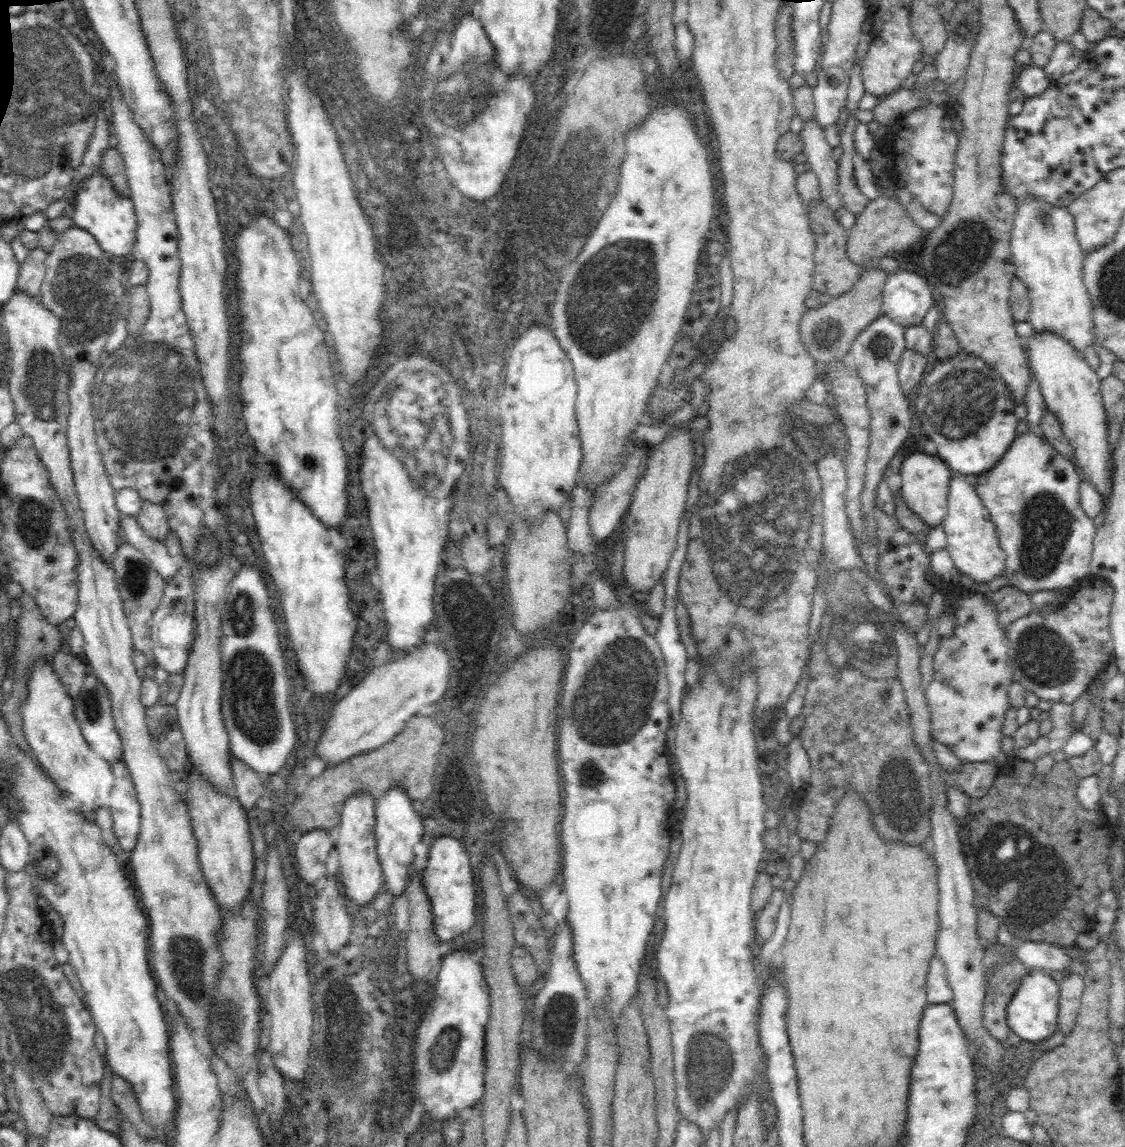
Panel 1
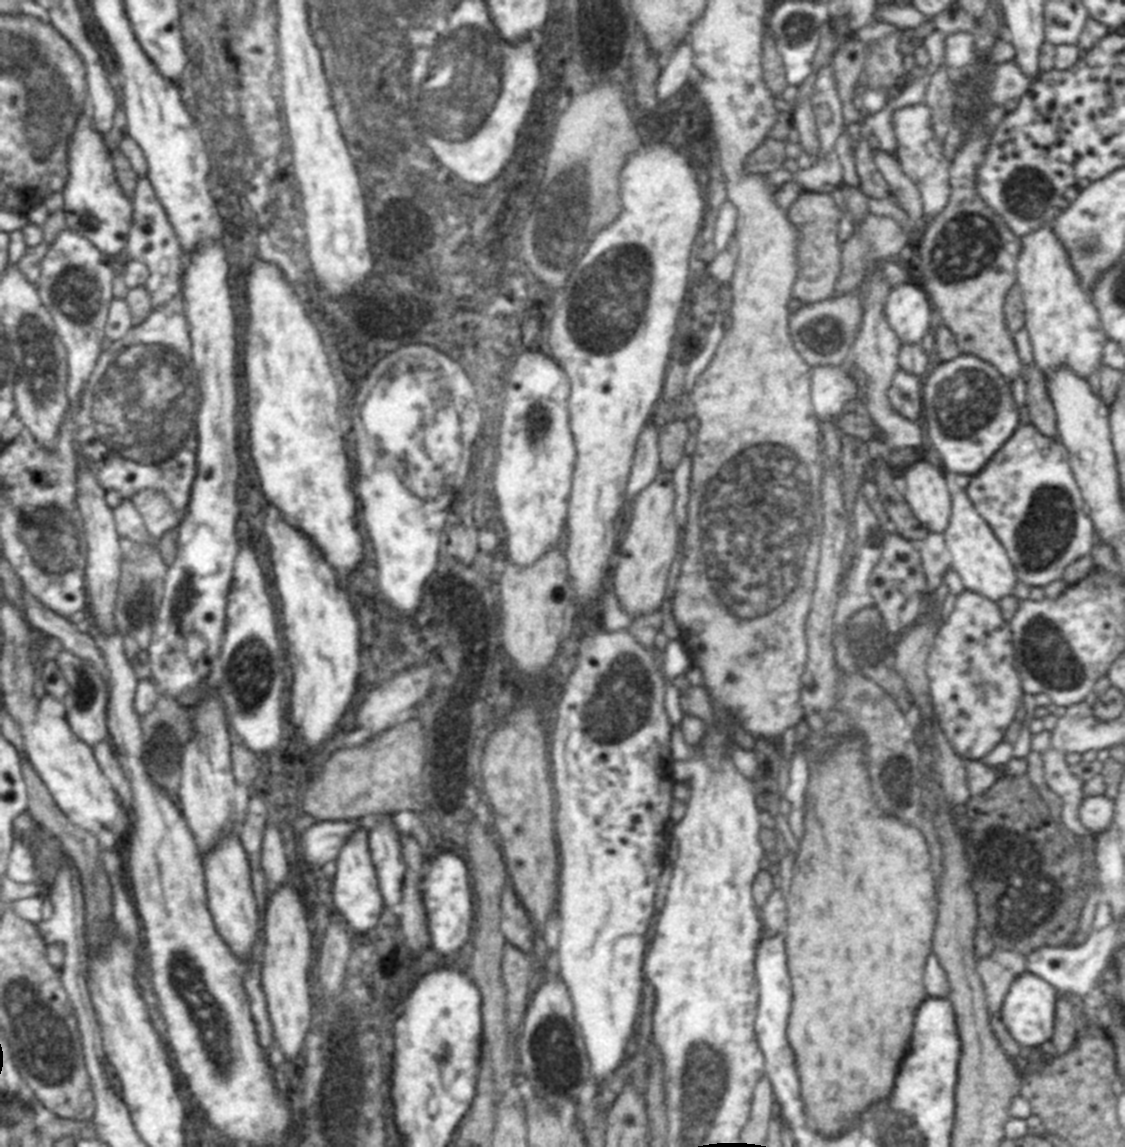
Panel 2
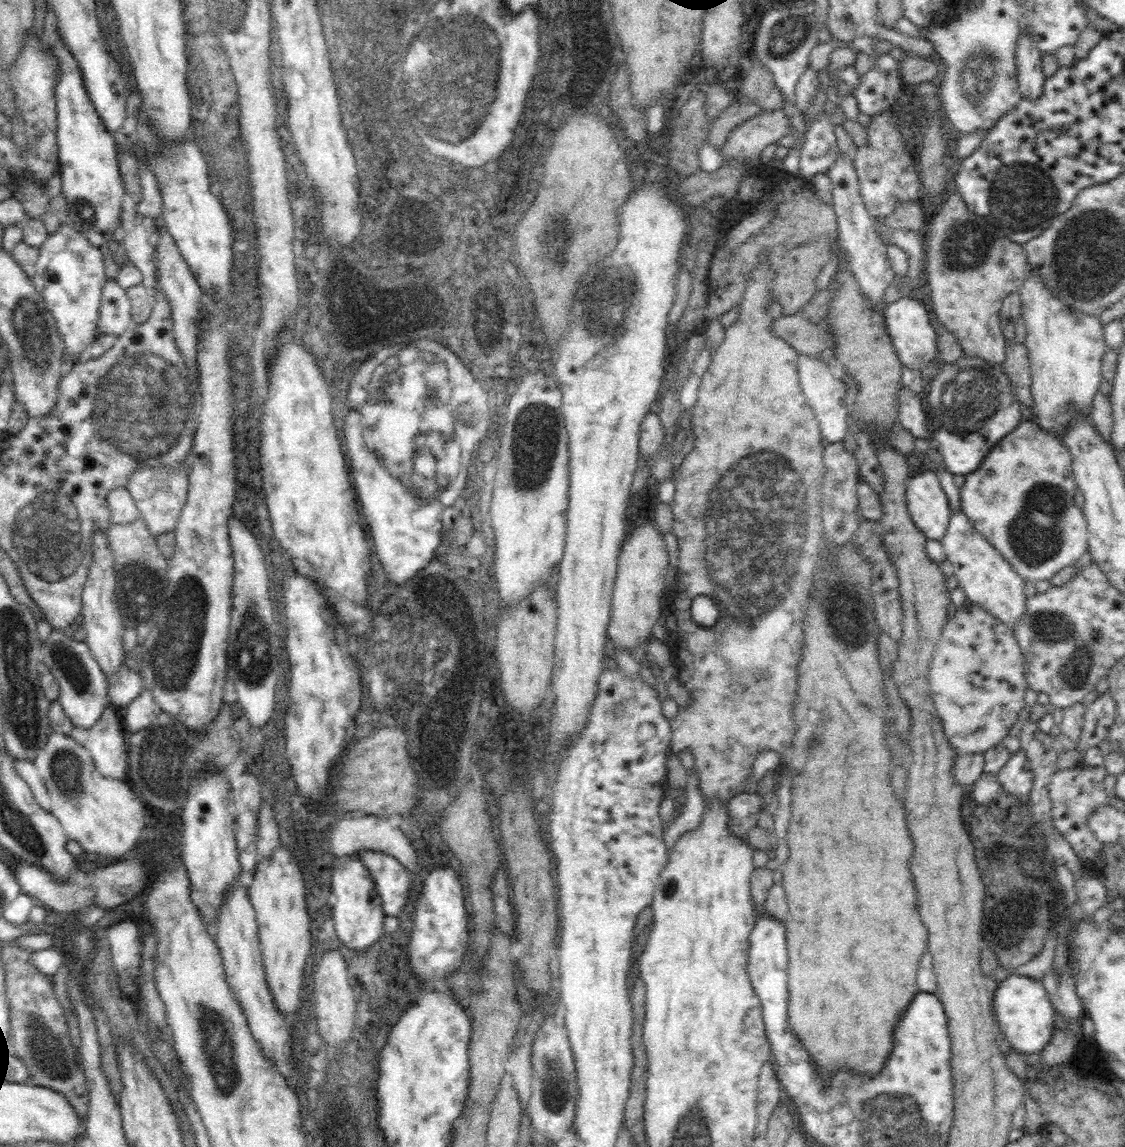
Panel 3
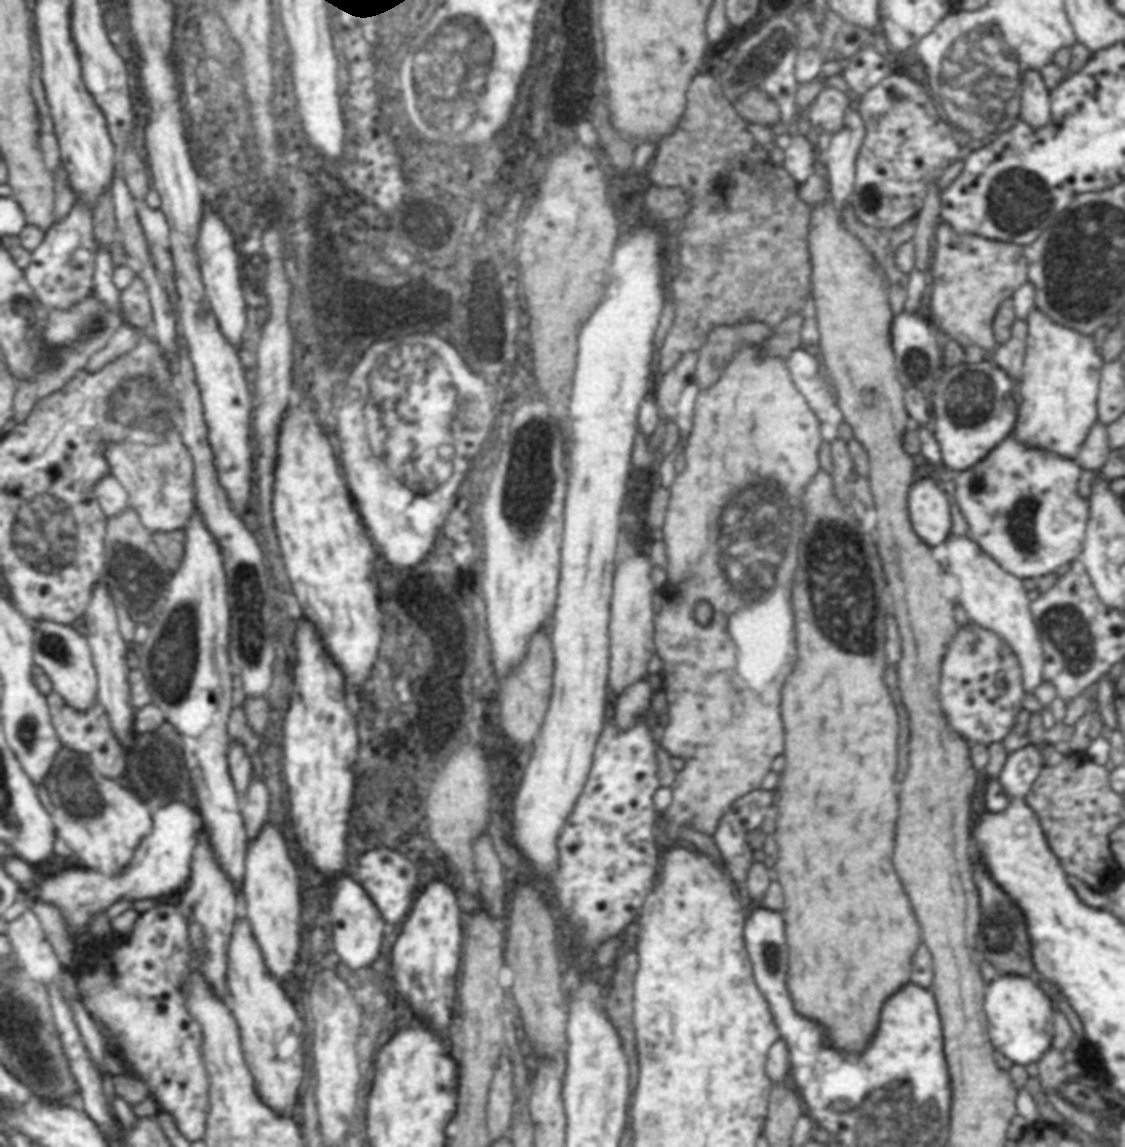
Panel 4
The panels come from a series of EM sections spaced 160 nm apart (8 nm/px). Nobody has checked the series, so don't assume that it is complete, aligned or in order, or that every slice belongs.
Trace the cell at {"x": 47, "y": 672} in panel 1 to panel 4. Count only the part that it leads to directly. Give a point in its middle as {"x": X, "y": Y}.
{"x": 103, "y": 823}

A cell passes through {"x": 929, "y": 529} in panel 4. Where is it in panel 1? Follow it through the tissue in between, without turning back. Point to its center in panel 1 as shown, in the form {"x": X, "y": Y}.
{"x": 926, "y": 478}

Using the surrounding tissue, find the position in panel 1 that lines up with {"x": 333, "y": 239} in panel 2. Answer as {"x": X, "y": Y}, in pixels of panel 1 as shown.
{"x": 333, "y": 239}

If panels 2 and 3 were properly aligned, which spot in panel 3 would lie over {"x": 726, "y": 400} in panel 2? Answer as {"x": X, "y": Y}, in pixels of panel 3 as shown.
{"x": 726, "y": 400}

